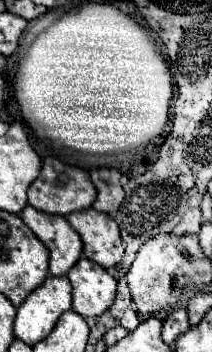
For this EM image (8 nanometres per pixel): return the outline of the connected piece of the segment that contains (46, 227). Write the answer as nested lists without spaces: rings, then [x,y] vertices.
[[[26,205],[20,213],[22,221],[36,233],[36,237],[50,251],[50,273],[66,275],[70,267],[82,257],[82,239],[62,215],[40,213]]]

